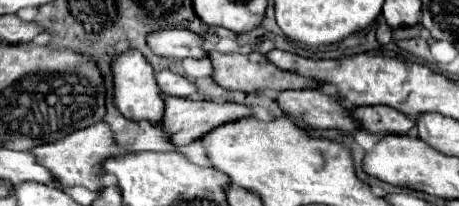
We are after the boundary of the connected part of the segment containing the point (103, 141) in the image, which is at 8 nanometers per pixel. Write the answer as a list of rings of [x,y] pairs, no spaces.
[[[99,122],[97,126],[77,130],[77,132],[57,140],[57,142],[41,144],[41,146],[33,148],[31,154],[37,158],[37,162],[41,166],[45,166],[51,172],[51,176],[55,178],[55,182],[61,190],[67,190],[71,186],[85,186],[85,188],[91,188],[91,190],[99,190],[99,186],[91,180],[91,174],[101,172],[103,160],[117,156],[117,152],[113,150],[113,144],[115,142],[113,142],[113,134],[111,134],[109,126],[105,122]]]

